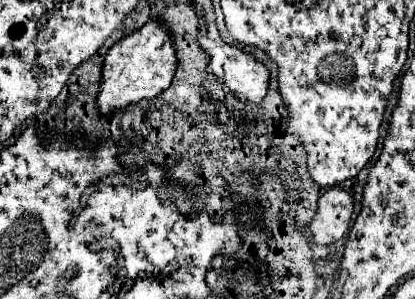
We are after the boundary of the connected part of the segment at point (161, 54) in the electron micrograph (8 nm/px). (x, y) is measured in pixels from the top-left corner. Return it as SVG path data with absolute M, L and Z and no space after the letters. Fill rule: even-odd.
M159 21L145 23L139 31L125 35L125 39L117 41L103 63L103 79L99 83L97 107L103 117L111 115L117 109L125 109L141 99L155 99L159 97L173 79L175 73L175 53L173 53L173 39L167 31L161 29Z

